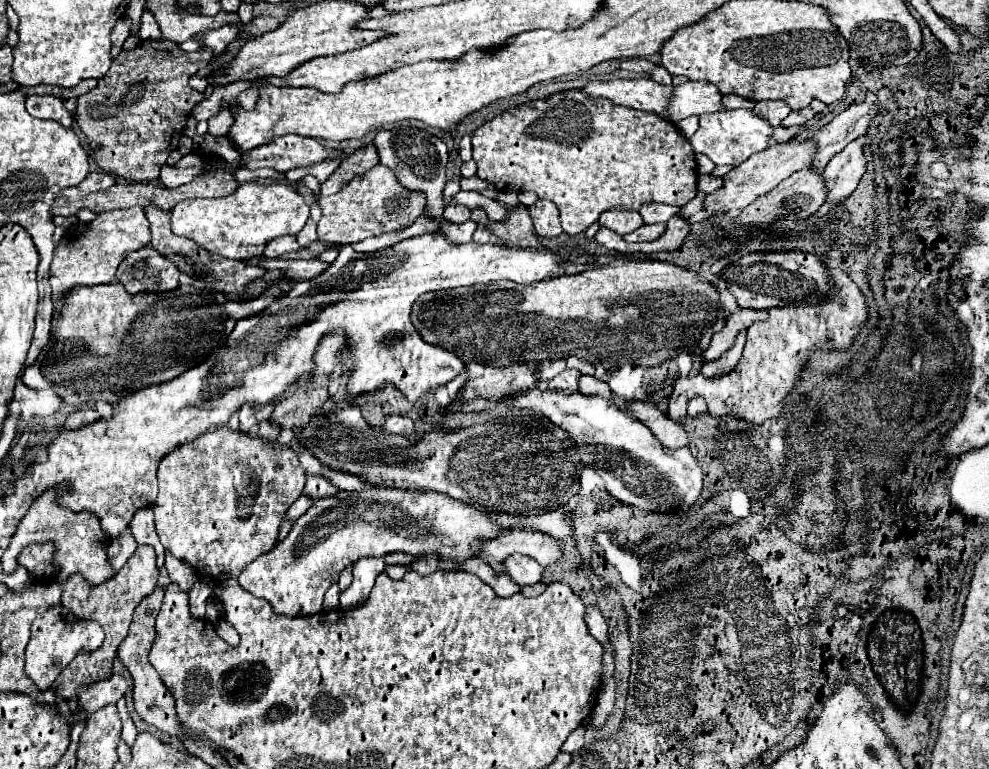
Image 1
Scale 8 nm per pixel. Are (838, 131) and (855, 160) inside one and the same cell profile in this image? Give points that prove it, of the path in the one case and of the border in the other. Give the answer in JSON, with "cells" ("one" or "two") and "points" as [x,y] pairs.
{"cells":"two","points":[[824,171],[833,154],[838,154],[845,146],[865,135]]}

